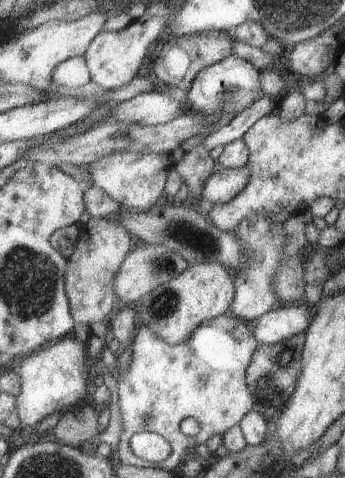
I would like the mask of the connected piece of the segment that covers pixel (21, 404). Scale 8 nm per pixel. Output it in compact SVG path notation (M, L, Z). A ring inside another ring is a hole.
M73 334L57 339L38 351L19 358L9 358L9 370L17 374L21 390L15 397L15 412L22 426L31 429L45 416L63 408L75 408L89 399L87 384L87 352Z

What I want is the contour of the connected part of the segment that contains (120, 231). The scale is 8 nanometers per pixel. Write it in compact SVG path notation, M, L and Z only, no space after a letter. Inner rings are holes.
M125 210L117 211L117 216L107 215L107 218L90 217L80 226L75 248L66 259L64 276L69 312L75 324L90 325L92 322L106 322L107 314L111 312L113 304L117 303L118 299L112 286L113 276L131 248L129 246L131 238L119 222L123 211Z

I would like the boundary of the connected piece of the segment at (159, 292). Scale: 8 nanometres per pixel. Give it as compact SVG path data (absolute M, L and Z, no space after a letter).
M191 264L187 270L142 294L135 305L138 324L147 326L163 342L185 342L202 322L228 314L233 300L234 286L229 269L222 264Z

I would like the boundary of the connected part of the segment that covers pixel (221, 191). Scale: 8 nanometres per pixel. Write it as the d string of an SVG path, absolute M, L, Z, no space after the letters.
M247 165L241 168L221 168L213 171L207 180L203 182L200 200L211 202L212 204L225 204L229 202L244 186L249 182Z

